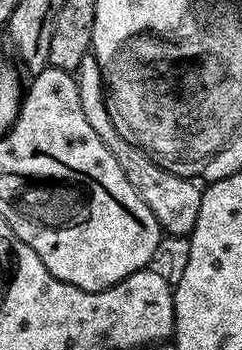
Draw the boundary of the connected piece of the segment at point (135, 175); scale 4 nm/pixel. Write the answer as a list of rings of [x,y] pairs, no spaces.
[[[88,54],[85,58],[81,58],[81,66],[74,73],[74,78],[77,82],[77,94],[81,94],[81,110],[85,110],[85,118],[89,118],[89,126],[93,126],[97,138],[101,138],[105,146],[109,146],[113,158],[121,162],[121,170],[125,170],[125,178],[133,182],[133,190],[137,190],[145,206],[153,210],[153,218],[157,218],[157,222],[168,237],[190,237],[191,231],[195,229],[197,213],[201,210],[203,188],[195,185],[196,181],[190,176],[178,176],[165,170],[157,162],[153,162],[148,152],[141,150],[133,142],[125,142],[125,138],[121,138],[117,126],[113,126],[113,118],[109,116],[105,72],[97,57]]]

